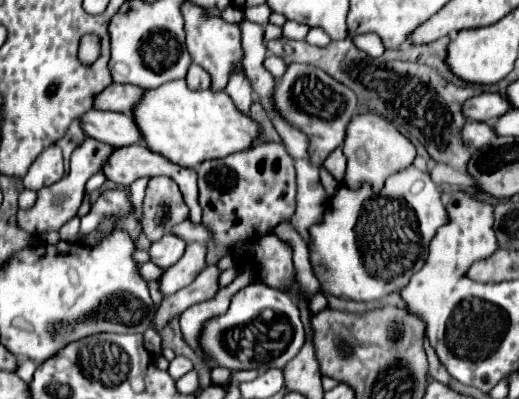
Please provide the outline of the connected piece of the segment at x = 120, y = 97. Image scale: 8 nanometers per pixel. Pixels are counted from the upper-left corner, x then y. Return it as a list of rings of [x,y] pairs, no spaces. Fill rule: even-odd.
[[[110,84],[104,92],[100,92],[92,102],[96,110],[112,110],[130,114],[136,102],[142,96],[142,88],[130,84]]]

